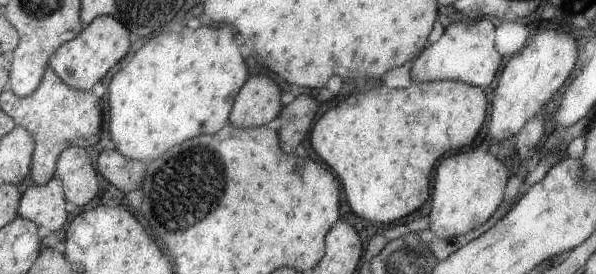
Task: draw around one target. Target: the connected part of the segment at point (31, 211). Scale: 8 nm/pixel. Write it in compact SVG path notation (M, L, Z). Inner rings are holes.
M53 176L43 186L29 187L21 194L18 216L34 222L37 227L45 226L52 233L67 220L65 202L62 182Z

